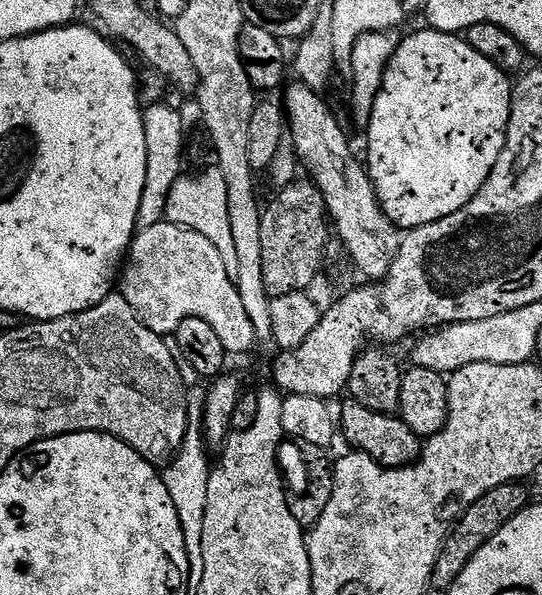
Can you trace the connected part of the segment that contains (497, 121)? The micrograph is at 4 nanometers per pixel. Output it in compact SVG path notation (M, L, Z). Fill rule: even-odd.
M427 27L427 29L420 30L419 33L412 34L411 37L406 35L401 38L398 50L390 56L390 62L384 71L382 86L376 95L376 107L372 107L370 123L364 129L364 133L366 133L365 167L369 170L371 182L375 187L378 204L383 209L384 215L388 215L388 219L392 219L392 223L398 226L399 230L409 231L416 227L424 227L428 223L436 223L440 219L460 211L460 207L467 205L478 194L480 187L484 187L492 167L496 167L496 163L504 151L506 128L510 122L511 92L511 78L504 71L500 71L500 67L496 67L496 63L488 63L488 59L484 59L484 55L480 55L480 51L473 49L461 36L453 33L441 33L438 29Z

